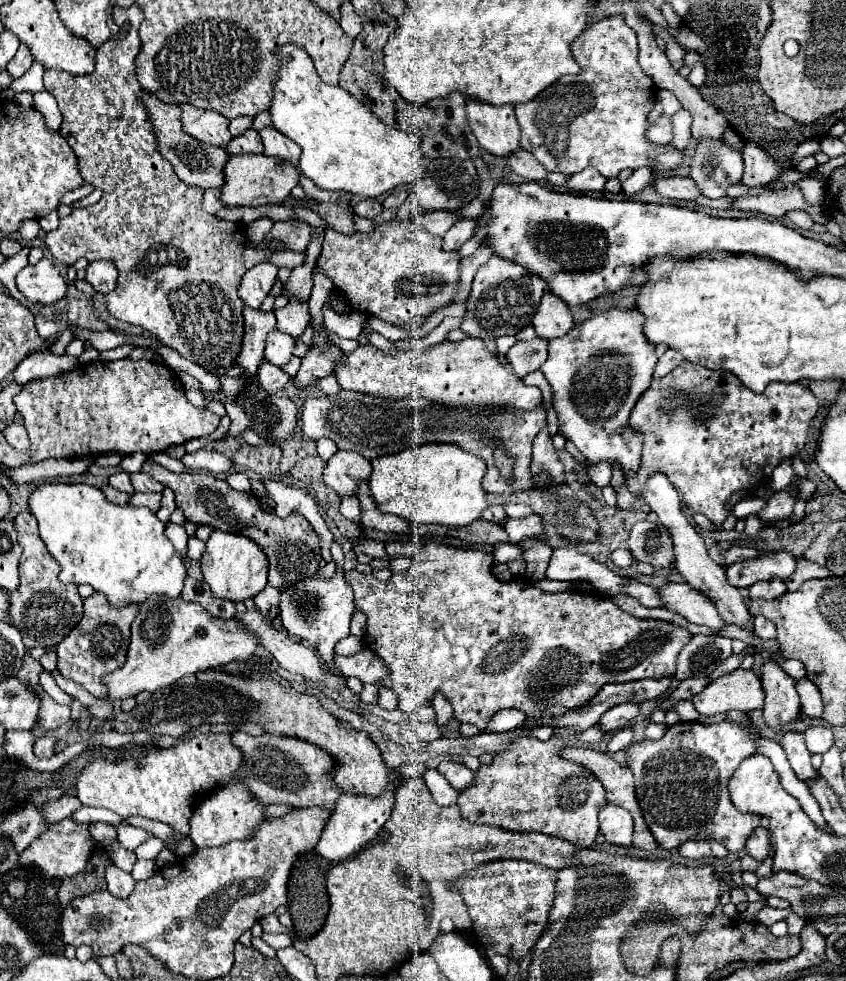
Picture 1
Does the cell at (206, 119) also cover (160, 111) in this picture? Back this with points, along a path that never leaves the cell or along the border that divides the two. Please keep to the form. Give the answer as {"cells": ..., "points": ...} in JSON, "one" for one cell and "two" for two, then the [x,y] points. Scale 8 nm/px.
{"cells":"two","points":[[181,105],[181,119],[184,132],[193,136],[196,140],[201,140],[214,146],[226,147]]}

